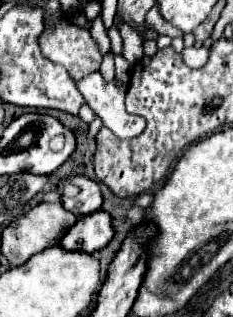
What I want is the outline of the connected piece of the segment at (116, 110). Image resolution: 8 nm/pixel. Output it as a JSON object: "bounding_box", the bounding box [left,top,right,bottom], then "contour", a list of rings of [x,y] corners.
{"bounding_box":[75,71,145,139],"contour":[[[97,71],[77,81],[75,85],[95,115],[103,119],[103,125],[119,139],[133,139],[143,133],[145,119],[125,111],[127,83],[119,83],[117,79],[105,81]]]}

